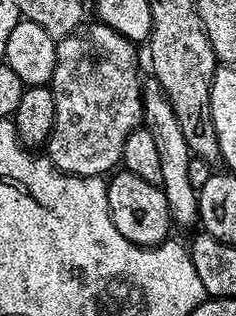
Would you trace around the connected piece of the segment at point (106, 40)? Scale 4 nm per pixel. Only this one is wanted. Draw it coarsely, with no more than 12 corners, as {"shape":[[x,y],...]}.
{"shape":[[98,20],[58,39],[57,169],[114,171],[144,121],[136,47]]}

